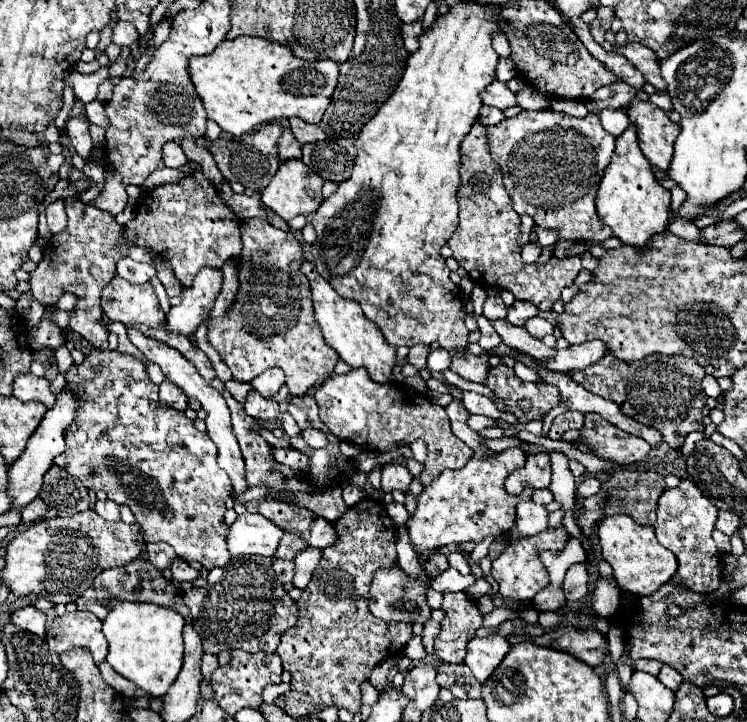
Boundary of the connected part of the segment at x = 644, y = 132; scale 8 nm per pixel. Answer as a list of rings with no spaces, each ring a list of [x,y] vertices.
[[[637,97],[627,105],[627,115],[637,127],[637,139],[643,155],[663,171],[663,187],[673,189],[675,181],[667,181],[667,161],[671,161],[673,143],[679,127],[669,121],[669,117],[651,101],[641,101]]]

